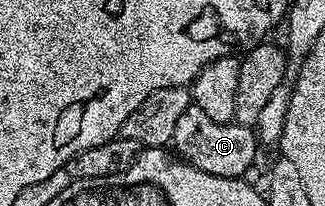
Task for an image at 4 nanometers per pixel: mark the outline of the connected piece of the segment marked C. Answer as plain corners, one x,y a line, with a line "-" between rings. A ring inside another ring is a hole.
191,105
180,116
174,133
173,149
177,157
189,166
200,168
200,172
208,172
212,176
224,176
225,178
242,178
250,170
254,157
260,151
258,135
251,127
241,126
236,121
217,122
212,120
200,108

